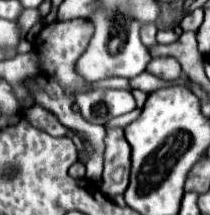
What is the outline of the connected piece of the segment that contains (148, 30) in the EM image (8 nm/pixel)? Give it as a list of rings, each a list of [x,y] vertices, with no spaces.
[[[145,24],[141,26],[141,42],[145,46],[155,46],[155,34],[157,34],[157,26],[155,24]]]

